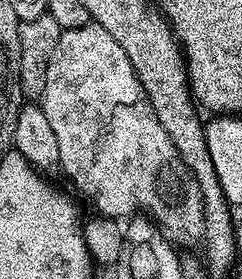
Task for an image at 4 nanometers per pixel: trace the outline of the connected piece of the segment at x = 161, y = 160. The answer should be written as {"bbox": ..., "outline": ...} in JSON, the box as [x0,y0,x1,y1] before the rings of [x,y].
{"bbox":[39,24,203,243],"outline":[[[87,24],[83,27],[74,29],[63,29],[59,35],[59,41],[55,43],[55,51],[51,51],[51,59],[47,63],[45,72],[45,86],[39,98],[41,110],[47,115],[47,123],[51,123],[51,131],[55,131],[55,139],[59,139],[59,159],[61,160],[60,172],[65,172],[69,176],[69,181],[94,205],[96,212],[102,217],[111,217],[114,219],[128,218],[130,215],[140,211],[149,220],[153,221],[161,230],[166,241],[178,243],[177,241],[201,241],[201,232],[203,231],[203,195],[199,191],[199,183],[195,175],[179,159],[179,151],[175,151],[175,143],[171,143],[171,135],[159,127],[159,119],[155,119],[155,111],[131,67],[131,59],[123,55],[123,47],[103,31],[103,27],[95,24]]]}

